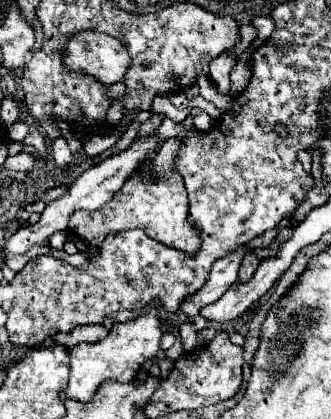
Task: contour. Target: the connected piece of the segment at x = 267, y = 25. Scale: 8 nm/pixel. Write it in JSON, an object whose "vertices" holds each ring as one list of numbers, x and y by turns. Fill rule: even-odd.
{"vertices":[[269,16,255,18,255,20,251,22,251,26,257,30,257,36,255,36,255,40,251,42,251,46,255,46,257,40,267,40,267,38,271,36,271,32,273,32,273,20,271,20]]}

